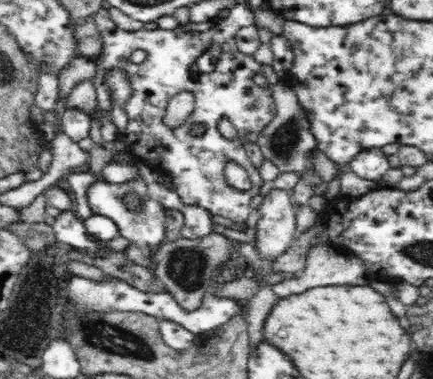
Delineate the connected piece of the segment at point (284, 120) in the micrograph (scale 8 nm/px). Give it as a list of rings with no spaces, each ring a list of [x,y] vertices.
[[[284,80],[278,81],[278,83],[272,84],[270,89],[273,93],[277,112],[269,125],[262,129],[256,143],[265,159],[272,161],[278,167],[280,173],[294,171],[294,173],[302,176],[306,170],[313,169],[310,161],[311,153],[319,150],[316,136],[312,136],[310,124],[307,122],[307,113],[299,104],[293,89],[287,86],[287,82]]]

